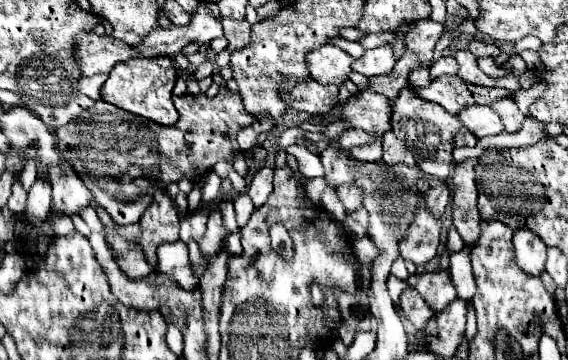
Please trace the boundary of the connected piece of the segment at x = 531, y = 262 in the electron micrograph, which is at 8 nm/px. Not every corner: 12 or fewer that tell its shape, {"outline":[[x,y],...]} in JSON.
{"outline":[[528,228],[514,232],[516,262],[538,276],[546,244]]}

